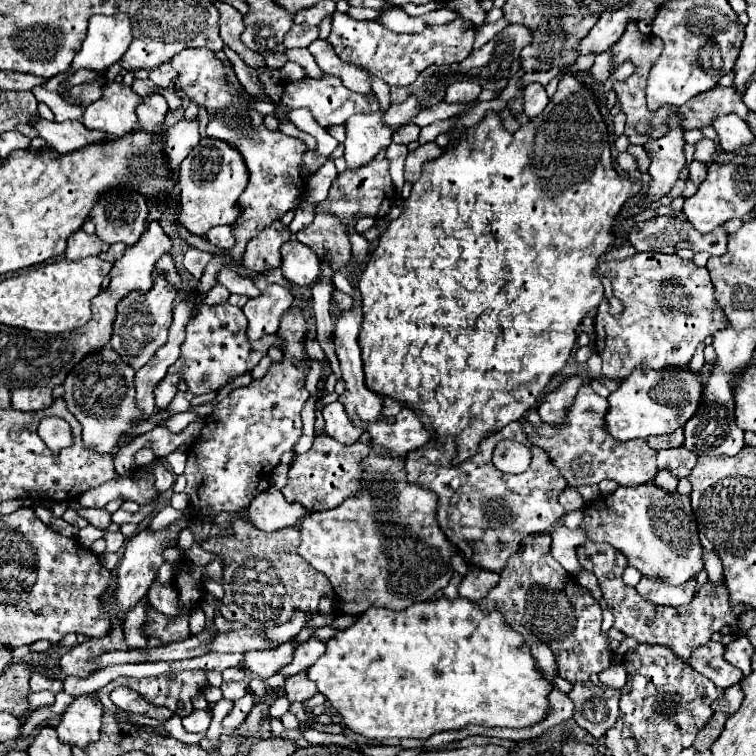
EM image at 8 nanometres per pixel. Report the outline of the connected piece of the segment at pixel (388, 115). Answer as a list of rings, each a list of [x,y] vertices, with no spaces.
[[[408,97],[404,103],[390,105],[390,109],[384,111],[382,121],[384,121],[384,125],[388,125],[388,127],[394,129],[394,127],[400,127],[400,125],[408,123],[408,121],[414,119],[418,113],[420,113],[418,101],[414,101],[412,97]]]

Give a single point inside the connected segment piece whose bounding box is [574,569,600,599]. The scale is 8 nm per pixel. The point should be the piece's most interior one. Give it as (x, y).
(586, 579)

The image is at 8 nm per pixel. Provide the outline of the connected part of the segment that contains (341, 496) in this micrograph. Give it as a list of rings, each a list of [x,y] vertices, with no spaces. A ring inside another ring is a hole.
[[[320,431],[320,435],[316,435],[314,439],[312,449],[294,459],[290,469],[290,481],[282,491],[284,497],[288,501],[302,503],[308,511],[334,509],[348,497],[358,497],[362,489],[362,473],[364,473],[360,463],[370,455],[372,449],[374,445],[370,441],[356,441],[348,447],[328,437],[326,431]]]

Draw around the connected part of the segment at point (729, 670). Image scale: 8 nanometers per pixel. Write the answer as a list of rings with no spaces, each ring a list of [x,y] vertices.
[[[710,641],[706,643],[702,649],[698,649],[698,653],[694,653],[694,657],[690,657],[690,667],[698,673],[702,673],[704,677],[708,677],[710,681],[714,681],[718,687],[728,689],[734,683],[742,681],[742,673],[738,667],[730,665],[724,659],[724,651],[726,647],[722,643]]]

